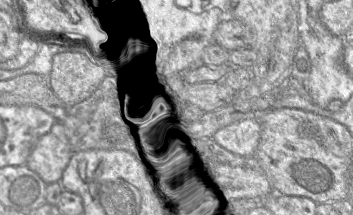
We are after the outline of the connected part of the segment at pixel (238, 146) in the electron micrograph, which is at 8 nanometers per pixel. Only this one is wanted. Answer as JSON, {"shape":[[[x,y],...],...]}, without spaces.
{"shape":[[[252,115],[217,130],[211,138],[234,154],[253,156],[259,144],[260,136],[261,125],[258,115]]]}

